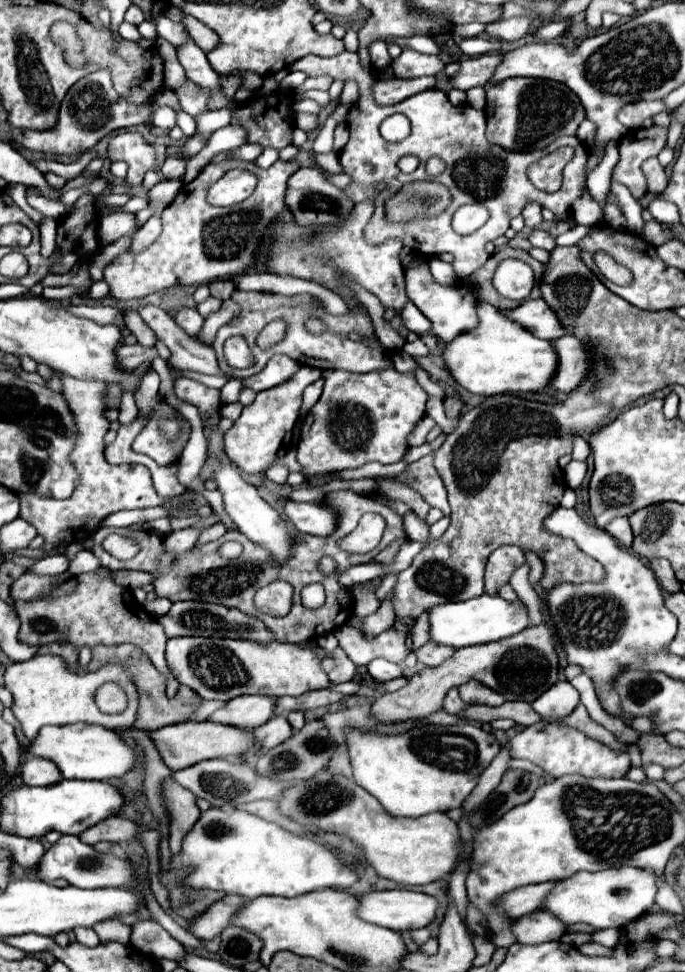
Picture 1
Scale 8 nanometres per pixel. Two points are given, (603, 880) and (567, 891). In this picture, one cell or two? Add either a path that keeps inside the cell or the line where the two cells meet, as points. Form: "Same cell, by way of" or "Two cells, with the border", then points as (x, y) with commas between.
Same cell, by way of (585, 891)

